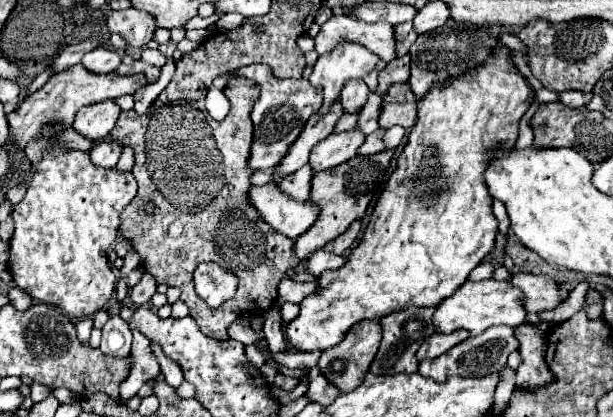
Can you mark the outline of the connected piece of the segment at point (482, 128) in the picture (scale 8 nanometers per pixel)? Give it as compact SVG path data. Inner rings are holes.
M503 47L497 49L485 65L461 77L447 79L419 101L417 125L411 127L409 141L397 159L397 169L391 173L391 179L373 209L361 243L351 251L341 269L325 271L317 279L317 291L303 299L299 317L285 327L287 339L297 351L335 347L343 341L353 323L363 319L379 321L385 315L395 313L397 307L401 311L411 303L417 307L439 305L467 281L469 273L493 249L497 237L497 219L491 211L493 197L487 191L483 173L497 157L495 151L509 151L515 147L519 121L529 109L531 99L531 85L515 71L507 47Z

